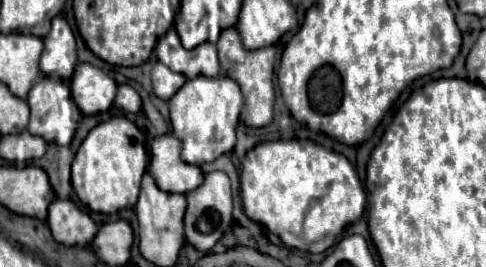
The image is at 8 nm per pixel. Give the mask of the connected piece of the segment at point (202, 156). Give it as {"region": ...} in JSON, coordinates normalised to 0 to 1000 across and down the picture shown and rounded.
{"region":[[[403,285],[387,300],[379,330],[370,330],[370,345],[362,345],[354,375],[346,375],[358,509],[374,532],[374,599],[412,622],[477,569],[486,539],[486,464],[498,390],[502,367],[494,322],[477,292]]]}

